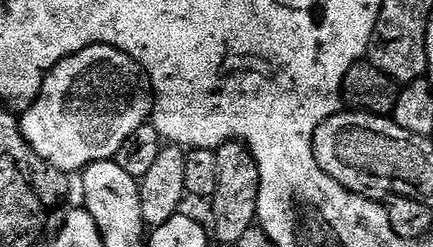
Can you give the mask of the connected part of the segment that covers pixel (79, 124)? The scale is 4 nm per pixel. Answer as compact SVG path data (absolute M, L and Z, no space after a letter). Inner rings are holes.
M95 44L58 62L44 77L40 95L19 117L20 132L26 142L50 166L65 174L83 173L84 167L116 157L122 142L138 130L152 115L152 83L146 79L144 69L130 54L109 44Z

